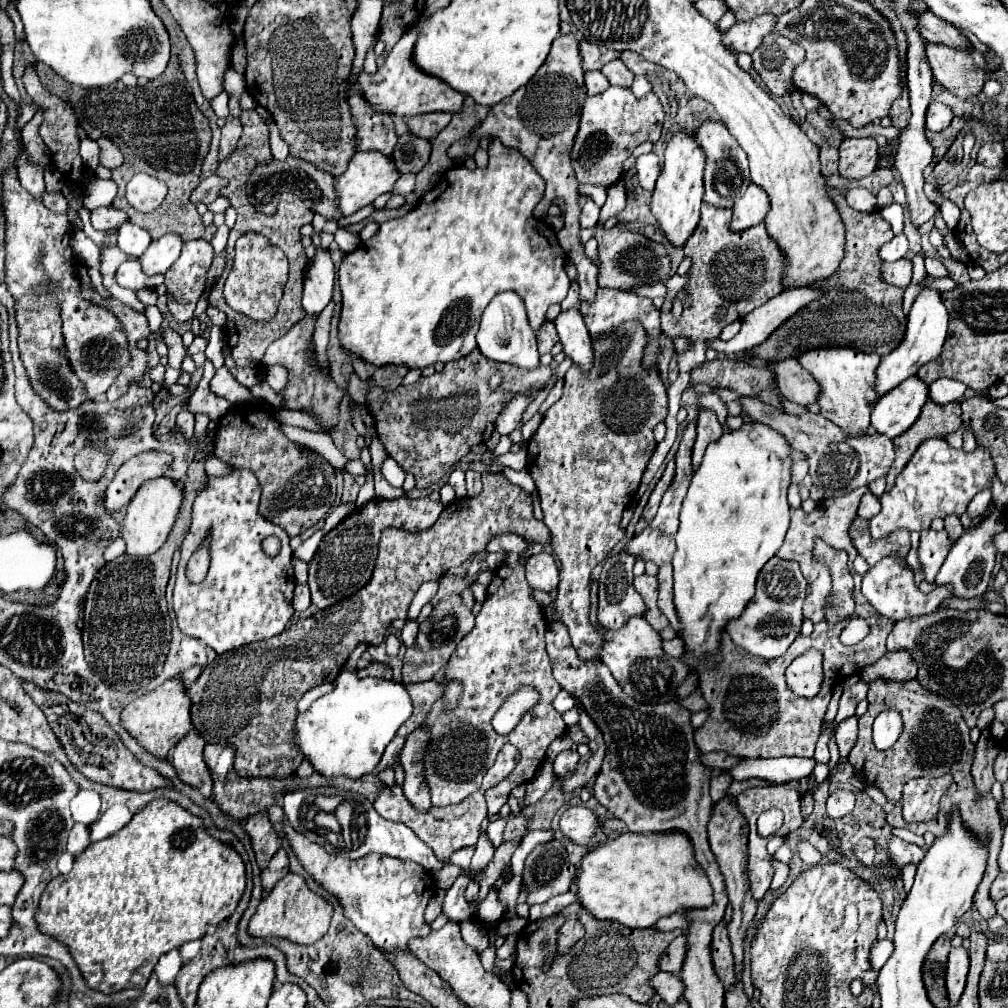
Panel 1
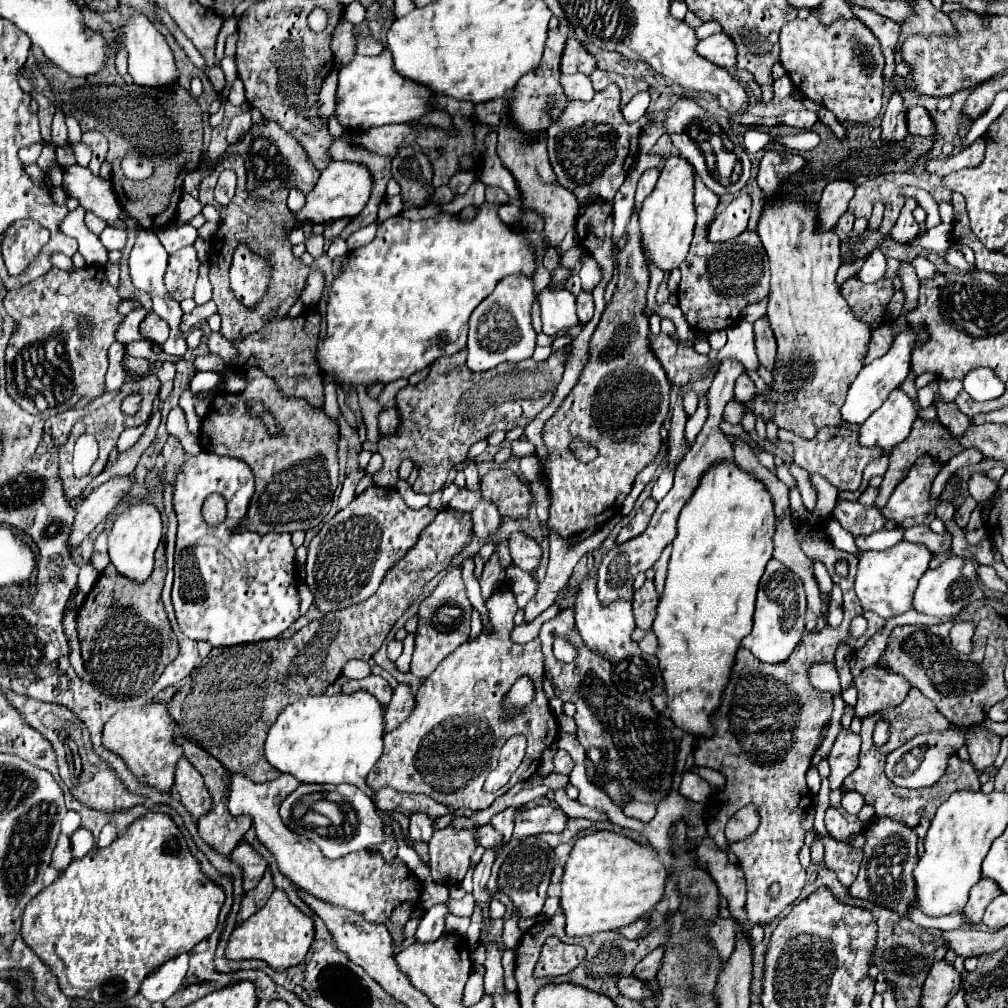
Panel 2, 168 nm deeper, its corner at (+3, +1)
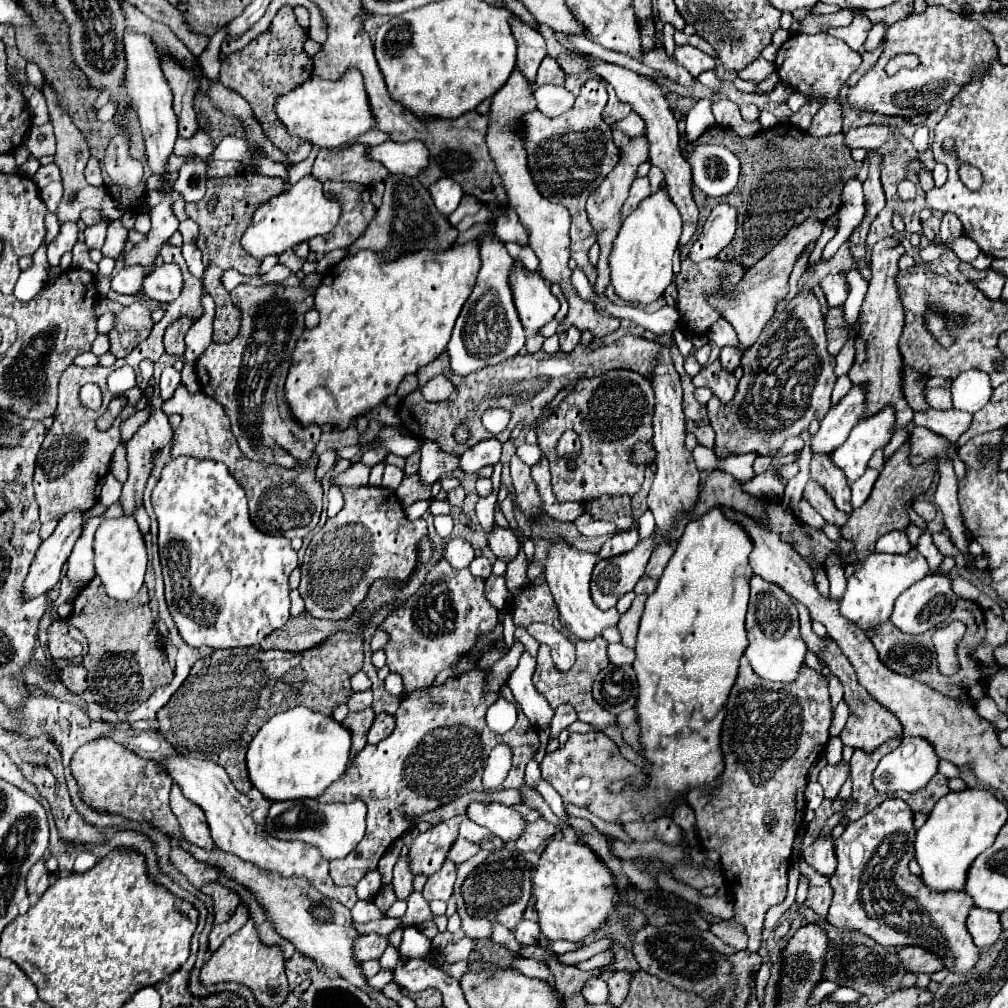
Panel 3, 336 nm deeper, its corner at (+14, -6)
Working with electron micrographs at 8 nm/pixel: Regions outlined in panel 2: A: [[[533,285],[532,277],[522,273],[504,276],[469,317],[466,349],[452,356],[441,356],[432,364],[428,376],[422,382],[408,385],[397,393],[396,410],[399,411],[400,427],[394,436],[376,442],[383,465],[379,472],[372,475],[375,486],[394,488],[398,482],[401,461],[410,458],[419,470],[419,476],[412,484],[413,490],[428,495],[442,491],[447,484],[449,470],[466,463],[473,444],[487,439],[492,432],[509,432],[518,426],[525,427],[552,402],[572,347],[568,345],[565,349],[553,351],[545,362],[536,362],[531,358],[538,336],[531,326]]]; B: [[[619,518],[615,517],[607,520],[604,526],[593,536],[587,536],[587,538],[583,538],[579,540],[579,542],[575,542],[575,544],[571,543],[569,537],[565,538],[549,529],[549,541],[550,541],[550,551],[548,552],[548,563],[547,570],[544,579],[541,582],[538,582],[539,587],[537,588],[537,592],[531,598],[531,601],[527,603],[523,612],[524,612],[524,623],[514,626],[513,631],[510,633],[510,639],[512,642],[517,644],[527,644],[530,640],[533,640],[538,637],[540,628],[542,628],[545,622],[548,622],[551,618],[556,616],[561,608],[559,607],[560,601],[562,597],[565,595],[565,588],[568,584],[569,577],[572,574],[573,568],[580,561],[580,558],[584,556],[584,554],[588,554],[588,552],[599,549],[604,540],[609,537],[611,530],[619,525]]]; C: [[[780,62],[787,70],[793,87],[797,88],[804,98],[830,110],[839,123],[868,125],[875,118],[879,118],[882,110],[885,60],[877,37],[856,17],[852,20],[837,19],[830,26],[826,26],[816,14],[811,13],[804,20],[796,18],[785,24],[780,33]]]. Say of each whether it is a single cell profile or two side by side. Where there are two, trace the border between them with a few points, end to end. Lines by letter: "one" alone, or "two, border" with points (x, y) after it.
A: two, border (466, 349), (465, 364), (472, 371), (486, 370), (503, 361), (516, 362), (530, 358)
B: two, border (564, 590), (562, 589), (557, 594), (555, 600), (531, 621), (524, 623)
C: one

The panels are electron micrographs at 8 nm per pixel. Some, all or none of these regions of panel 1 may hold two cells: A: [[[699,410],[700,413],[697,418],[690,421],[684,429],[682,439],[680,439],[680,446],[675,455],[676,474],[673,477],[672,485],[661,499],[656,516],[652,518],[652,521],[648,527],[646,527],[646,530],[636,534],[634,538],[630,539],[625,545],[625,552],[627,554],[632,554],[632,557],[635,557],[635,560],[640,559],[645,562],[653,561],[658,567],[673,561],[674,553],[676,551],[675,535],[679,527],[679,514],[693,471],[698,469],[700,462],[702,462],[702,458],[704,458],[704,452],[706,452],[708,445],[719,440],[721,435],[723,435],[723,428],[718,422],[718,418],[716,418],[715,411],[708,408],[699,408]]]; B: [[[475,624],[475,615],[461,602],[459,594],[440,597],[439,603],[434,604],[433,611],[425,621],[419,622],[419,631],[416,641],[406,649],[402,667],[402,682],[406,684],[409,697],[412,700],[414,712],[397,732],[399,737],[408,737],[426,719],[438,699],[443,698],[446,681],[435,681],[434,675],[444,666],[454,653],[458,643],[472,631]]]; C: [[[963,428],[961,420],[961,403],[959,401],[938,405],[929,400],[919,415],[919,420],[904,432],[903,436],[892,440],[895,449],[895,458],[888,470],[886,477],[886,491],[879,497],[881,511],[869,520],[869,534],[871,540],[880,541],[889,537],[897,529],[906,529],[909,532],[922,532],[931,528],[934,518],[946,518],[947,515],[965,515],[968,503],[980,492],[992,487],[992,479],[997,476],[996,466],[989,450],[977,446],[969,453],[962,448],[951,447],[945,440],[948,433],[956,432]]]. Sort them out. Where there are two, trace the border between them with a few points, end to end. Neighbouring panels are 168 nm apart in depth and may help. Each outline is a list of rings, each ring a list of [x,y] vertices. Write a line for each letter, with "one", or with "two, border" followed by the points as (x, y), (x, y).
A: two, border (697, 418), (696, 436), (690, 456), (691, 465), (695, 469)
B: two, border (433, 679), (419, 682), (406, 685)
C: two, border (944, 438), (927, 438), (914, 451), (914, 454), (898, 474), (894, 484), (886, 491)

